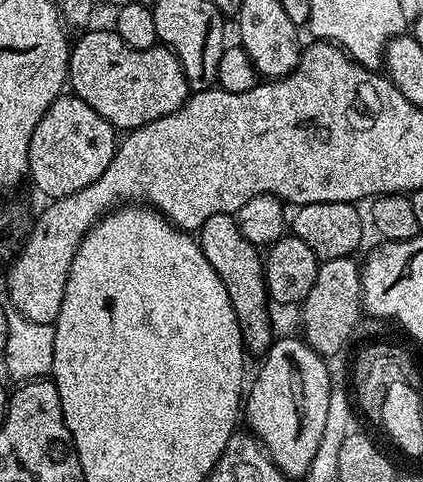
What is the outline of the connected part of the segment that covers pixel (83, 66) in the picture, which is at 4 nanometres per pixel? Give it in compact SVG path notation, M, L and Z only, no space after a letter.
M114 29L91 30L74 39L67 60L67 82L74 97L85 100L119 132L130 132L138 126L161 120L169 112L177 112L187 102L189 83L177 56L168 46L156 44L138 50L129 48Z

